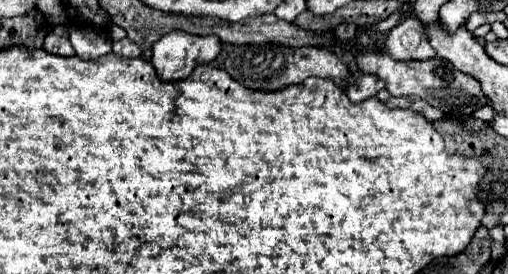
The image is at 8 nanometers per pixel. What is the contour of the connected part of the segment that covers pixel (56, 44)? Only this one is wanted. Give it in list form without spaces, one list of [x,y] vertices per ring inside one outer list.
[[[51,34],[51,36],[45,38],[45,50],[49,54],[57,54],[57,56],[73,56],[75,54],[71,42],[65,40],[65,38],[61,38],[61,36],[55,36],[55,34]]]

